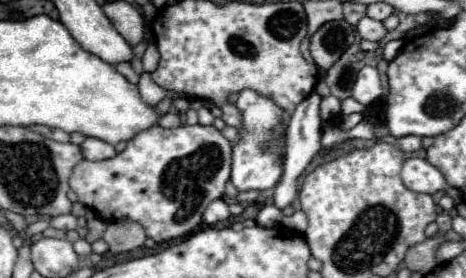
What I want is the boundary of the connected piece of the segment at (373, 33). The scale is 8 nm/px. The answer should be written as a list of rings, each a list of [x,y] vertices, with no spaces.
[[[363,16],[363,18],[359,20],[357,32],[359,32],[359,36],[361,36],[363,40],[383,40],[385,34],[387,34],[383,22],[373,20],[373,18],[369,18],[369,16]]]

